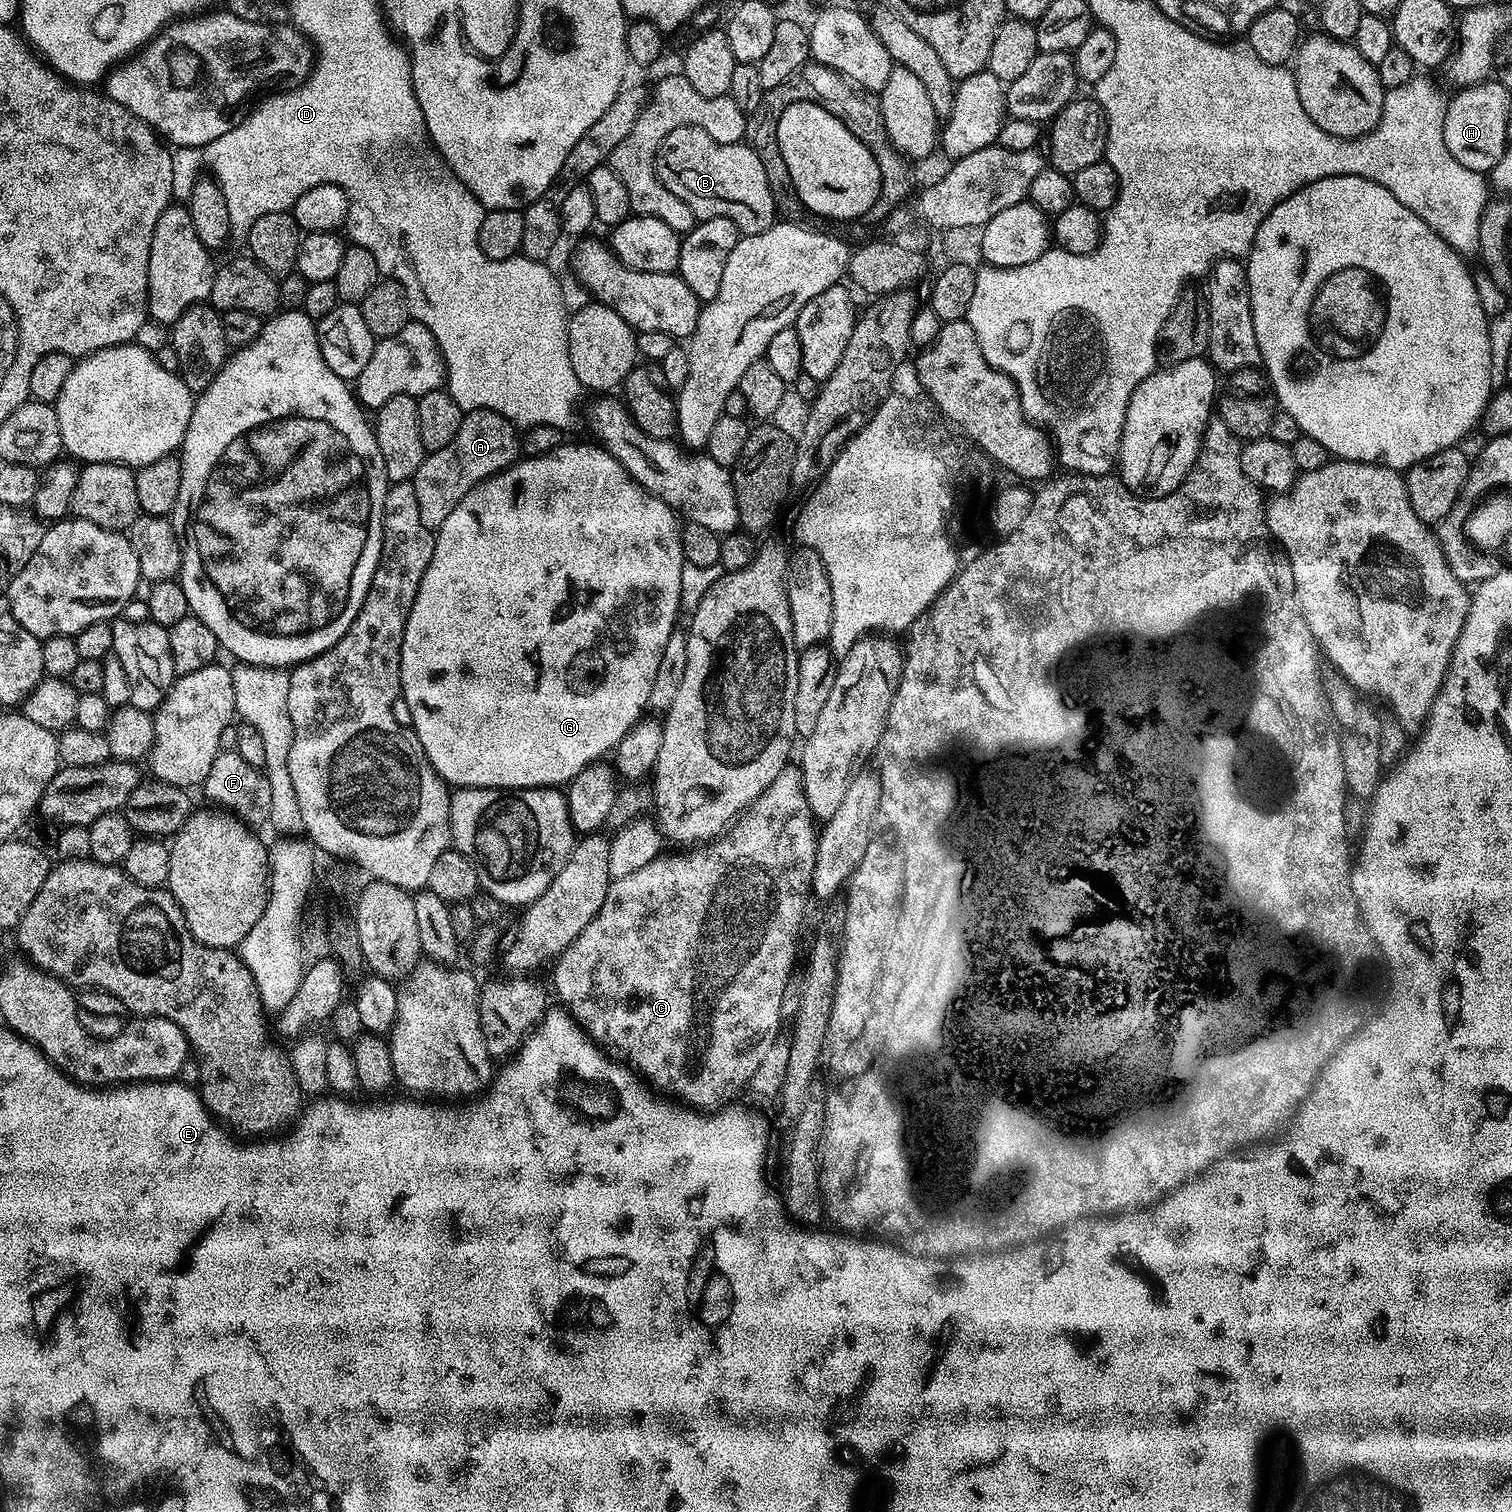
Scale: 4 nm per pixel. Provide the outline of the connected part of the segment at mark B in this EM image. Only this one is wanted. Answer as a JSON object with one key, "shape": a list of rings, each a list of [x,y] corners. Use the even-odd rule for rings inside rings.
{"shape":[[[699,126],[679,128],[666,134],[662,142],[660,153],[656,156],[656,176],[661,185],[678,198],[682,198],[682,202],[686,202],[686,206],[690,206],[698,218],[730,218],[745,236],[762,234],[762,230],[777,223],[774,195],[771,193],[770,183],[766,180],[765,167],[754,149],[744,142],[723,144],[710,138],[710,134],[706,134],[706,130]]]}

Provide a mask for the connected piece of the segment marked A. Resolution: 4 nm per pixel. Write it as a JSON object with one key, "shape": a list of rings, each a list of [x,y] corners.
{"shape":[[[474,410],[464,413],[462,426],[458,426],[458,434],[442,450],[434,450],[425,455],[422,466],[418,466],[411,482],[414,486],[414,494],[418,498],[418,515],[422,517],[422,526],[438,530],[442,522],[446,522],[448,515],[454,511],[454,506],[474,490],[483,480],[489,480],[494,474],[506,470],[515,464],[522,452],[522,436],[516,425],[511,424],[502,414],[494,414],[490,410]]]}

